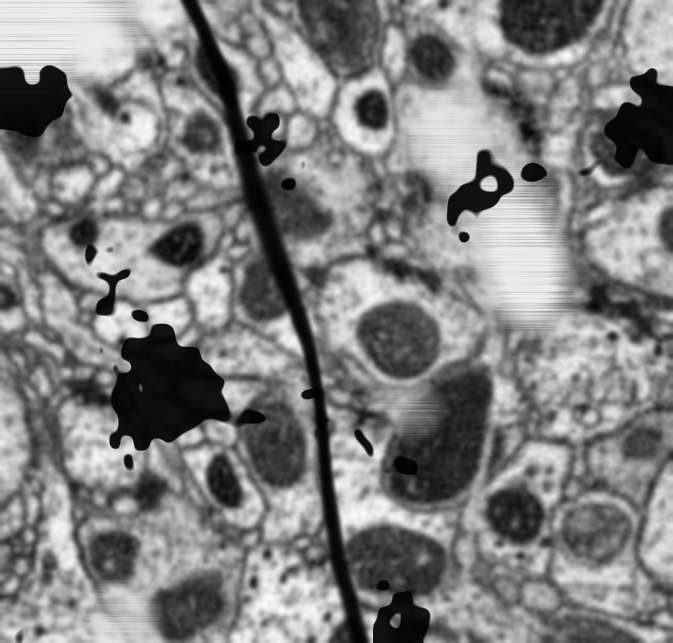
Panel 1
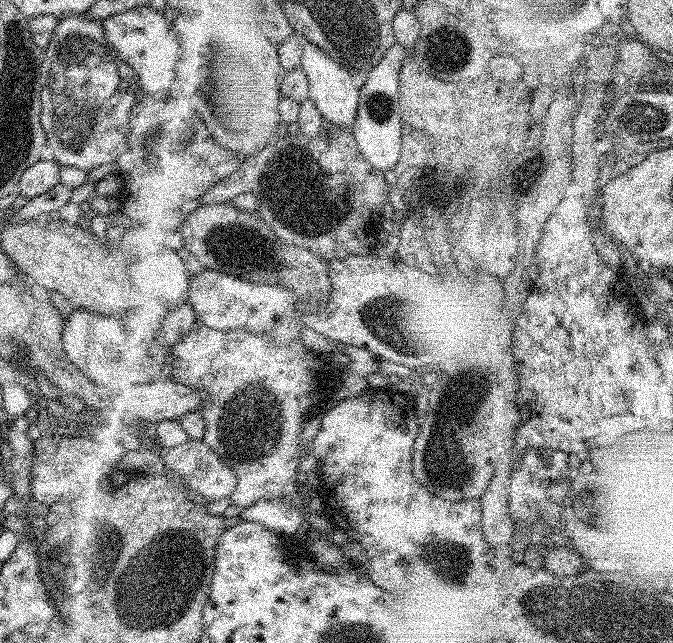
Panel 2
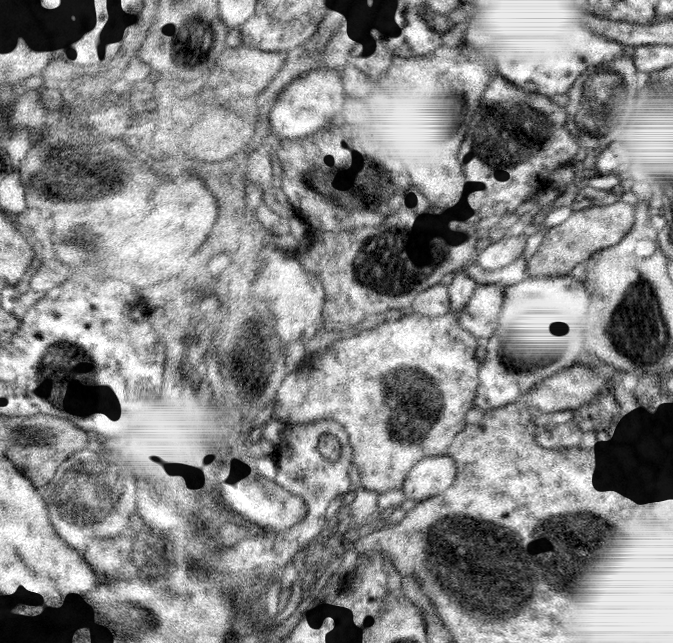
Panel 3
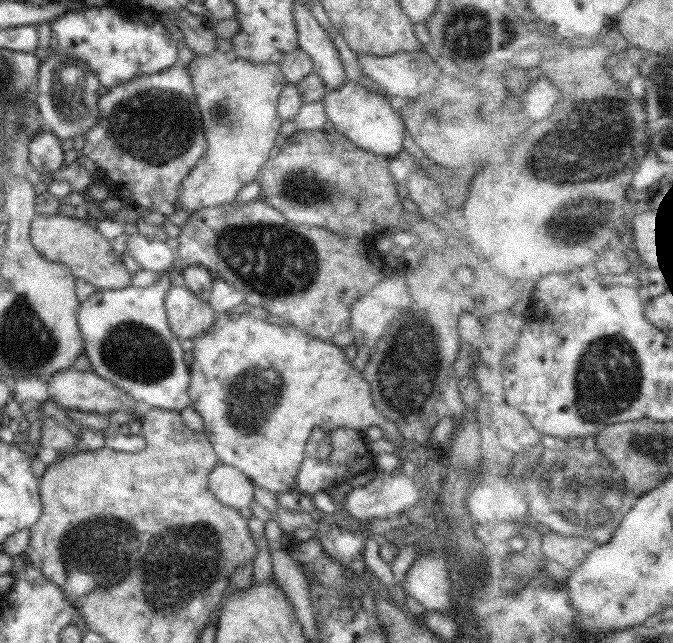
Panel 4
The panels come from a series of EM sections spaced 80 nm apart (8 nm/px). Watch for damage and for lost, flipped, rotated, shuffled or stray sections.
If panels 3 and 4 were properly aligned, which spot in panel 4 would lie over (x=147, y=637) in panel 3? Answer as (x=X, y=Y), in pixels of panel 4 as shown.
(x=528, y=630)

